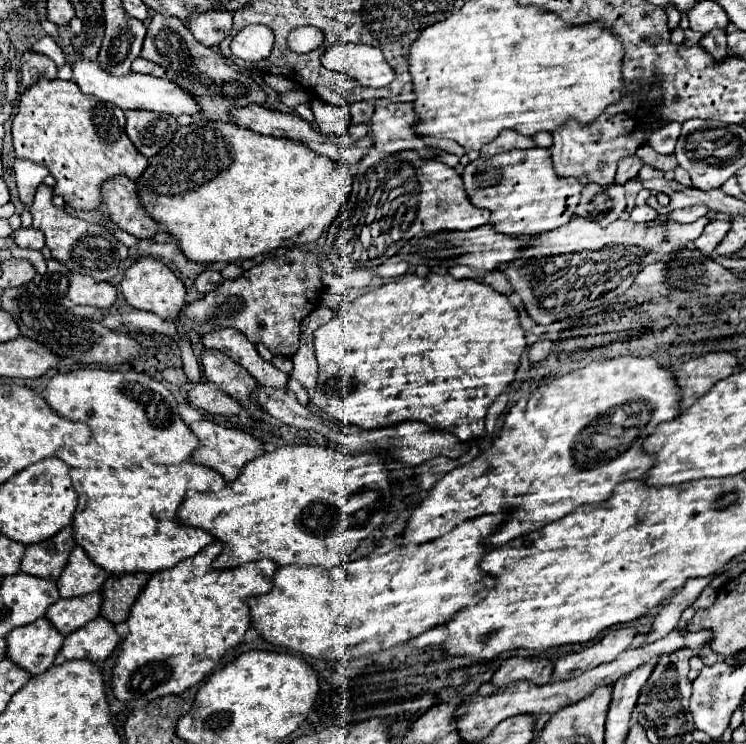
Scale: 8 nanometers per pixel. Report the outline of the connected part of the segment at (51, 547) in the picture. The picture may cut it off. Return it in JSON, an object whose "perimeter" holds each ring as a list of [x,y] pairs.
{"perimeter":[[[65,527],[61,529],[57,535],[29,545],[21,563],[21,571],[35,575],[35,577],[45,577],[45,579],[53,579],[57,581],[61,571],[65,569],[71,549],[75,547],[75,535],[73,535],[73,527]]]}

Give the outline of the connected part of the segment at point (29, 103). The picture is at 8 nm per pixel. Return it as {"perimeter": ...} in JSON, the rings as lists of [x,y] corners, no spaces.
{"perimeter":[[[41,77],[27,87],[19,97],[11,133],[15,157],[47,167],[57,181],[53,193],[61,195],[73,209],[97,209],[103,181],[115,175],[127,175],[135,181],[147,167],[147,157],[135,149],[125,133],[123,111],[93,95],[85,95],[75,81]]]}

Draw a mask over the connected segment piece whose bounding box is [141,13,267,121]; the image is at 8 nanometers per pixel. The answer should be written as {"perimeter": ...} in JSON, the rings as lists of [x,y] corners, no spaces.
{"perimeter":[[[153,13],[147,25],[147,35],[143,41],[143,59],[149,59],[165,69],[165,77],[173,81],[175,85],[183,87],[187,93],[193,95],[193,99],[199,103],[199,117],[209,121],[231,121],[231,111],[235,107],[247,107],[251,103],[265,103],[265,91],[263,87],[251,77],[245,77],[241,71],[233,69],[225,57],[215,47],[203,47],[187,25],[181,19],[165,17],[159,13]]]}

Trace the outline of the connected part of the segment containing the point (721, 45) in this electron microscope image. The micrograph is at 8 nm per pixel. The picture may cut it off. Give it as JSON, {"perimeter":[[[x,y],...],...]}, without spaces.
{"perimeter":[[[711,31],[707,35],[703,35],[701,43],[699,43],[703,49],[707,49],[711,53],[713,59],[721,61],[723,57],[727,57],[727,33],[725,31]]]}

